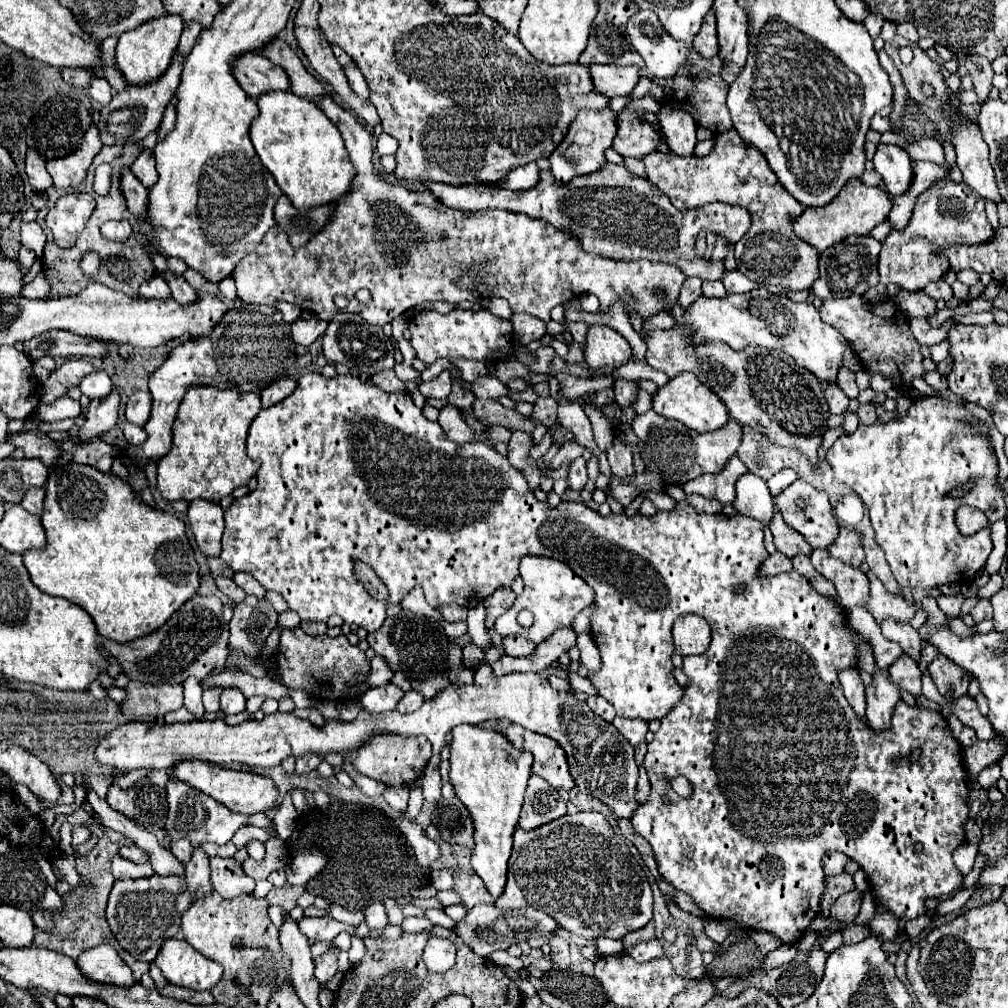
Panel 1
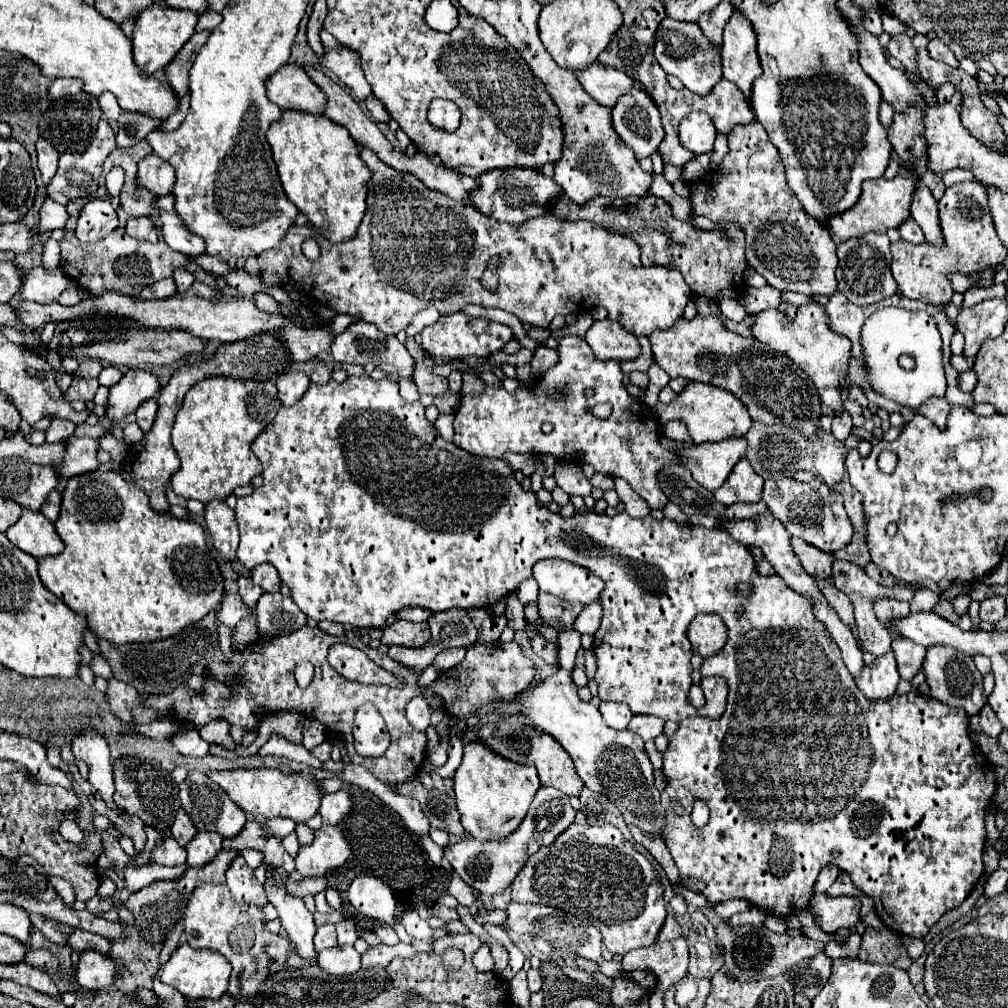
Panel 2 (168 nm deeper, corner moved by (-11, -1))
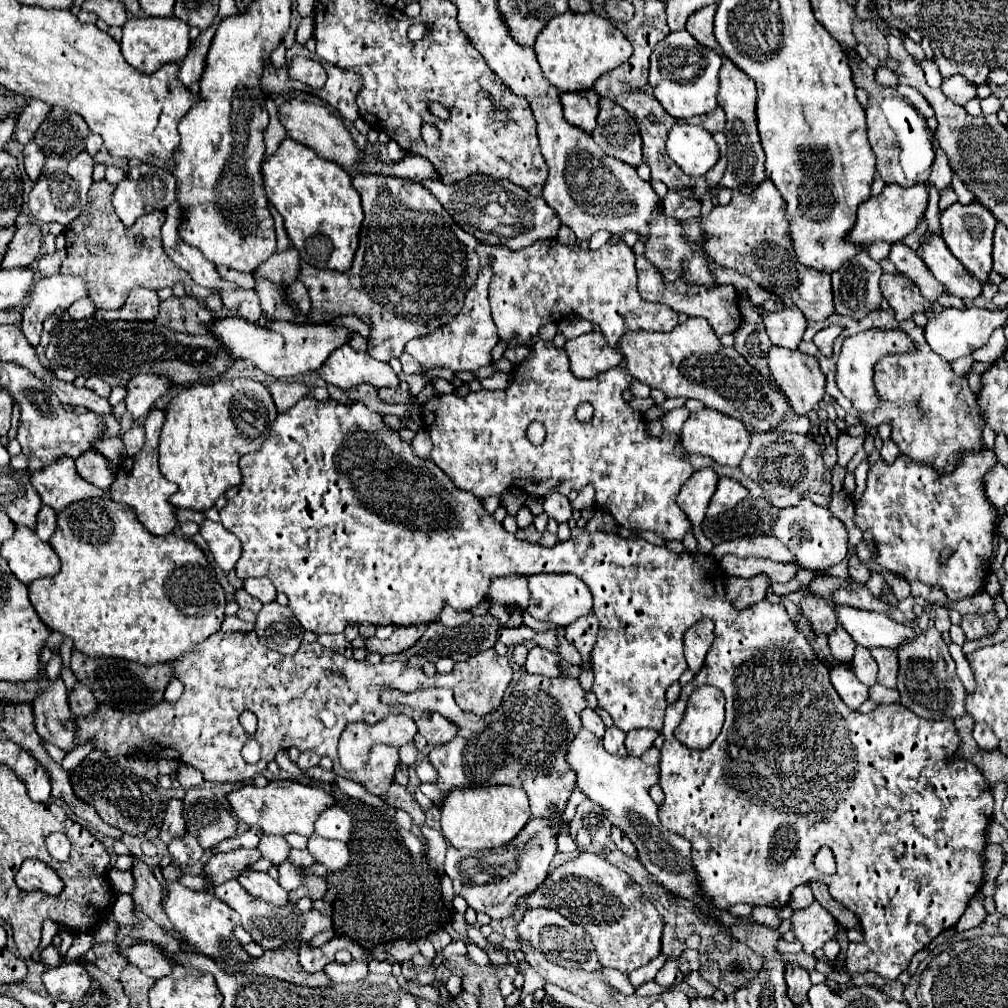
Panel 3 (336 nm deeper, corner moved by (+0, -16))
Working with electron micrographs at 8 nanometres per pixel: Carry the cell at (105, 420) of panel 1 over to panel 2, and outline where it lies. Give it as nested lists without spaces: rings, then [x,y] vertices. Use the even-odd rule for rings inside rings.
[[[129,369],[123,379],[111,387],[107,417],[111,423],[119,423],[127,413],[133,413],[143,401],[153,399],[159,393],[159,379],[155,373]]]

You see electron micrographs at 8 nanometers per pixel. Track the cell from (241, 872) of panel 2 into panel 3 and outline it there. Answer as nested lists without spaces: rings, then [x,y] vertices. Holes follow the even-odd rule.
[[[228,880],[224,884],[220,884],[218,888],[214,888],[214,896],[218,896],[218,900],[230,904],[230,908],[234,908],[240,918],[242,918],[242,926],[252,934],[254,942],[258,942],[264,950],[276,950],[276,948],[282,948],[290,942],[300,942],[306,944],[308,940],[312,940],[312,936],[316,936],[318,932],[324,932],[324,930],[330,930],[332,928],[332,922],[324,918],[324,914],[320,910],[310,910],[308,914],[300,914],[296,918],[290,916],[290,902],[282,908],[270,908],[266,902],[260,902],[260,900],[254,900],[242,886],[238,880]]]

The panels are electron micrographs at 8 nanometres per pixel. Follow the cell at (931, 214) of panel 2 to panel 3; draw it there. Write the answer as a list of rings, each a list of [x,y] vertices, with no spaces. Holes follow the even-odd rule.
[[[924,234],[920,240],[920,258],[930,268],[930,272],[936,276],[936,280],[954,296],[958,298],[976,298],[982,292],[982,284],[974,280],[966,268],[952,256],[952,252],[946,248],[942,238],[938,234]]]

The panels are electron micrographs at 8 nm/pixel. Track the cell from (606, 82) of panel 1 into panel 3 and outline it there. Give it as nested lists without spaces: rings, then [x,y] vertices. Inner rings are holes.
[[[596,90],[562,92],[560,100],[562,100],[562,108],[564,108],[564,118],[570,124],[580,126],[586,132],[592,132],[596,128],[598,100],[600,100]]]

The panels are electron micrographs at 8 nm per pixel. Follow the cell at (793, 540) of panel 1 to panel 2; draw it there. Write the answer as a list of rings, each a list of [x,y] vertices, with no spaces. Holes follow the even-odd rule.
[[[791,539],[791,547],[795,551],[795,555],[799,557],[801,565],[805,567],[805,571],[815,577],[815,579],[823,579],[833,583],[833,575],[831,575],[831,563],[833,563],[833,555],[829,553],[821,553],[819,549],[813,549],[811,545],[805,545],[803,541]]]

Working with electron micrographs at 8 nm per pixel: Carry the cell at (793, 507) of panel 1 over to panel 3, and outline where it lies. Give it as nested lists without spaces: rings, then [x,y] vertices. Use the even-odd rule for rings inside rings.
[[[802,500],[796,506],[786,506],[778,512],[772,524],[772,536],[776,536],[794,556],[802,570],[826,570],[846,558],[846,528],[844,524],[830,514],[828,508],[822,508],[810,500]]]

